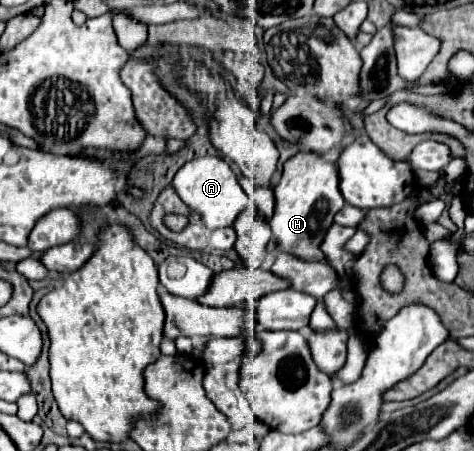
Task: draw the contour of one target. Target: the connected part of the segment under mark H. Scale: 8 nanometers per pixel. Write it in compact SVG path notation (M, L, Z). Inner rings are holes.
M299 150L283 164L283 174L279 184L273 188L275 192L275 214L271 218L271 230L279 248L291 254L297 254L305 260L325 262L321 258L321 238L325 230L333 224L335 214L345 206L345 198L339 190L339 174L333 162L327 162L321 154L311 150Z

